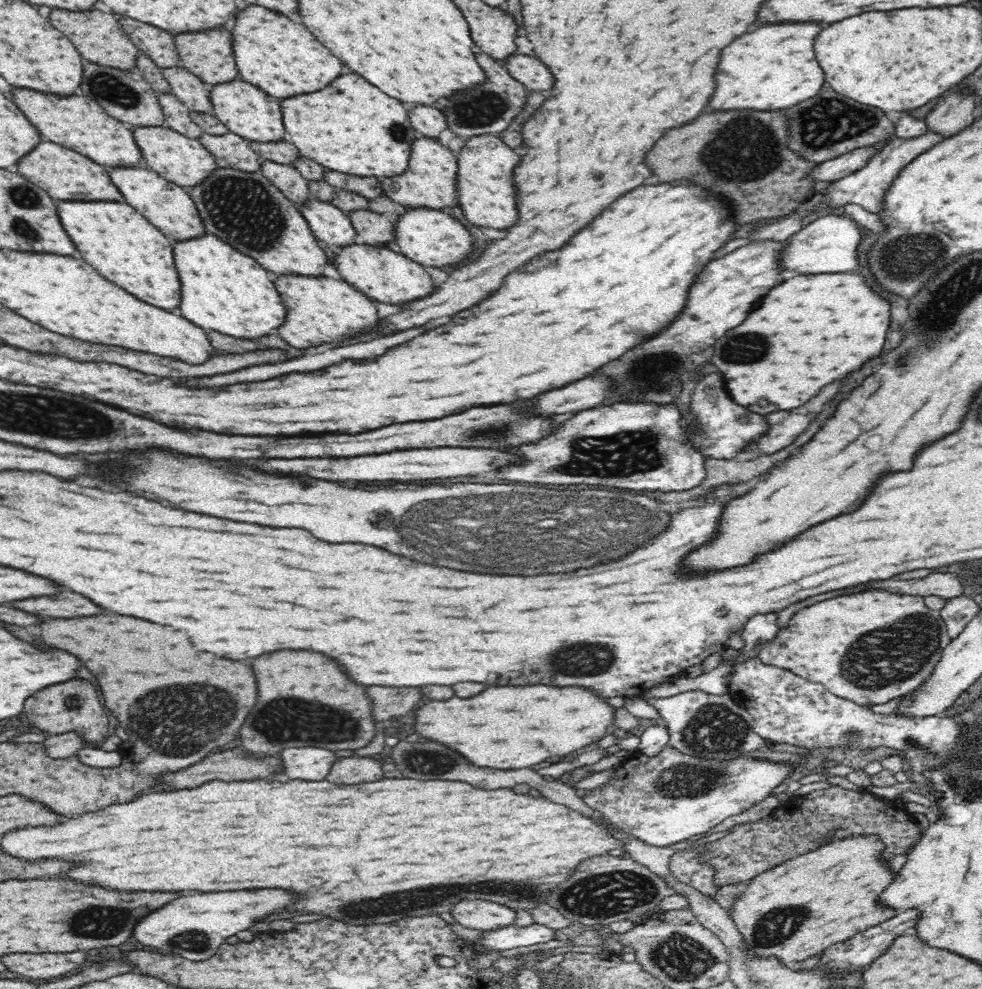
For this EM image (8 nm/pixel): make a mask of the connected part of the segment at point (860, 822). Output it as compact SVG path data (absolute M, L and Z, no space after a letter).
M832 785L826 789L813 790L801 797L794 797L780 804L765 819L756 823L738 824L731 828L731 832L723 838L711 842L703 852L703 858L715 868L714 880L718 886L736 884L738 882L751 881L756 875L775 866L796 858L801 854L817 849L819 846L814 840L828 834L830 830L836 830L831 840L842 840L848 836L876 834L886 844L883 858L891 860L898 854L906 852L906 846L916 844L922 834L918 833L918 825L914 823L911 814L904 809L904 803L893 801L884 802L876 799L871 793L864 789L858 792L847 790L838 785Z

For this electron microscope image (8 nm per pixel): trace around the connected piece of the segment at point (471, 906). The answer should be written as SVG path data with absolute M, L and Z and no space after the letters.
M480 899L460 900L456 902L456 906L450 908L449 913L462 926L476 928L476 930L494 930L500 926L514 924L516 920L515 910Z

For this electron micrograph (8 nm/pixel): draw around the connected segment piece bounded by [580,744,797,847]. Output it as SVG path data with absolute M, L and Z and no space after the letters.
M668 744L656 756L641 754L639 749L628 750L626 757L614 765L613 775L608 781L580 791L580 798L624 833L652 846L662 847L708 832L722 820L752 808L773 794L772 791L790 777L796 767L794 763L770 761L757 756L736 756L730 760L688 756Z

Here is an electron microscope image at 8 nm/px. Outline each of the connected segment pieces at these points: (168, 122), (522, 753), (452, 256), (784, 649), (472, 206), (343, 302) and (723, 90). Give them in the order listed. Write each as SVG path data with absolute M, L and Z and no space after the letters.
M170 90L157 93L157 97L163 111L163 126L176 130L188 138L198 139L203 130L192 120L183 102Z
M492 686L474 698L450 698L446 702L432 700L418 710L416 732L424 738L440 742L456 752L462 752L476 766L484 768L528 768L538 762L544 762L552 756L564 756L576 752L592 742L598 742L611 734L616 728L614 714L616 708L594 690L580 686Z
M408 208L395 216L393 248L404 256L427 267L443 269L458 265L474 252L470 232L456 219L441 210L433 208Z
M868 590L868 592L858 592L858 594L850 594L850 596L836 596L836 598L830 598L830 600L822 600L822 602L816 602L808 608L802 608L798 610L794 616L788 622L786 628L777 632L777 638L773 641L766 643L757 654L761 658L762 662L770 663L772 666L778 666L790 670L791 673L797 674L810 682L819 682L826 687L832 694L845 698L846 700L855 702L856 704L866 706L870 704L884 704L889 700L899 698L902 694L908 694L910 690L918 688L928 676L940 656L942 656L942 650L948 646L951 640L951 636L948 635L944 619L940 616L940 613L936 610L932 610L926 607L923 596L914 596L910 594L898 594L892 592L884 592L884 590Z
M476 134L466 138L456 154L456 204L471 224L504 230L518 222L516 190L512 186L512 170L518 162L520 156L495 134Z
M278 274L272 275L272 278L282 305L286 307L286 318L276 333L294 348L310 348L324 342L332 348L342 346L344 336L350 338L350 334L370 332L370 328L378 322L372 299L344 279L303 274Z
M774 24L742 34L720 54L716 90L708 102L714 112L724 110L778 110L818 94L824 84L822 68L814 56L814 40L822 24Z

